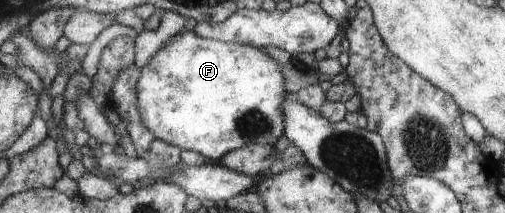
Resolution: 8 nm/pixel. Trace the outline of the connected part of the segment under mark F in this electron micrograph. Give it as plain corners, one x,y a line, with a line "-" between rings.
193,30
173,39
162,47
142,67
138,81
139,109
145,127
157,139
203,154
209,160
221,159
250,144
275,145
285,135
283,103
289,97
283,69
277,59
264,48
236,43
225,43
213,38
199,37

